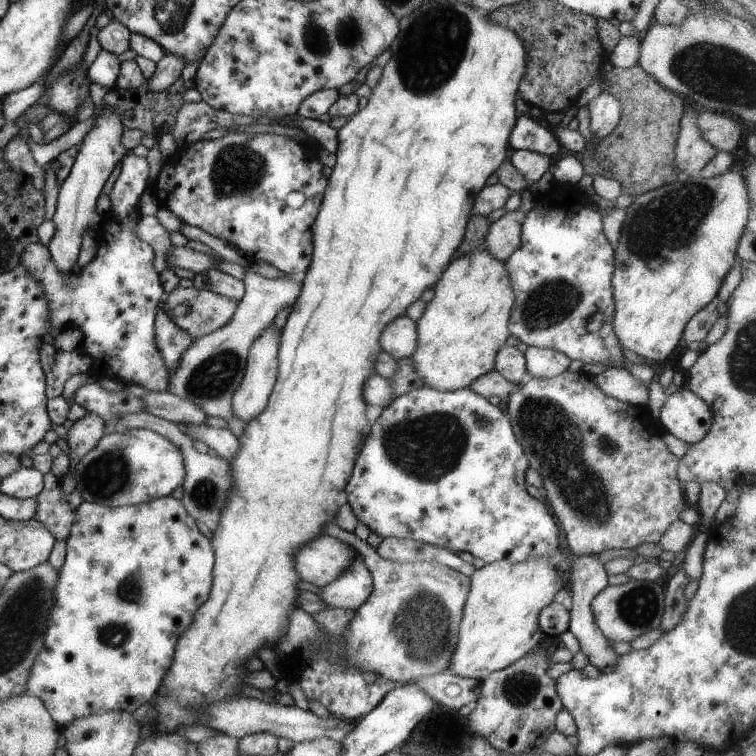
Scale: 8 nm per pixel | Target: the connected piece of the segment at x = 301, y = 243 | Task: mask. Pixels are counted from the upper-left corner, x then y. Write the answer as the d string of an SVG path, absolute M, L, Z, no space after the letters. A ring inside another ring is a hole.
M231 132L225 134L225 136L221 136L221 138L215 138L215 140L201 139L181 152L178 152L169 162L161 165L161 167L150 189L153 192L155 200L157 200L158 206L167 208L181 223L199 228L211 237L219 238L228 244L234 245L239 251L244 252L244 255L249 258L250 262L262 260L287 275L295 272L306 272L311 262L313 250L311 226L319 211L319 204L321 204L321 200L323 199L327 183L327 179L323 177L321 171L322 165L315 155L315 150L308 147L306 143L301 144L293 140L293 138L281 136L281 134L277 136L277 134L239 134ZM291 192L301 192L305 196L304 202L299 208L287 208L285 206L285 197L287 194L291 194Z

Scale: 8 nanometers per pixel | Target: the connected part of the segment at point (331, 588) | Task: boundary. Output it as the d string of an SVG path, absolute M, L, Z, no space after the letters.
M355 548L349 550L353 556L351 564L335 580L321 588L319 598L326 607L357 611L371 593L372 579L363 556Z

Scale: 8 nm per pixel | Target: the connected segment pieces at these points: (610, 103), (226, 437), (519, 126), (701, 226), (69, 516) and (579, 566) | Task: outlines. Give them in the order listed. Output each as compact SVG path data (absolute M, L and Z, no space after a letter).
M600 92L585 105L589 111L589 130L596 141L610 134L619 123L621 104L609 92Z
M205 424L183 425L183 436L192 441L202 442L207 448L214 450L220 458L230 461L237 450L239 450L239 440L227 429L210 428Z
M528 114L519 116L508 137L508 144L514 150L529 150L541 156L555 156L560 143L554 136L552 127L542 121L530 118Z
M730 167L711 178L691 175L652 189L632 200L624 209L619 240L614 249L611 294L613 317L611 328L619 346L658 367L680 340L691 316L716 297L723 276L734 268L735 250L745 224L753 216L745 180L741 172Z
M50 471L43 475L43 488L35 496L35 514L32 519L43 524L54 540L65 542L75 520L75 509L63 498L60 478L53 476Z
M598 554L576 555L571 564L567 590L570 592L572 606L569 610L569 631L579 643L580 652L587 656L587 661L593 664L599 673L611 672L617 662L617 654L609 648L605 636L596 628L592 613L591 600L597 596L598 592L607 586L607 577L604 565L599 562Z

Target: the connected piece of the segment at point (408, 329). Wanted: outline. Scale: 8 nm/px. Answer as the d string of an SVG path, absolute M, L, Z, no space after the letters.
M405 313L391 320L379 336L379 344L394 360L411 356L415 352L417 340L416 324Z

